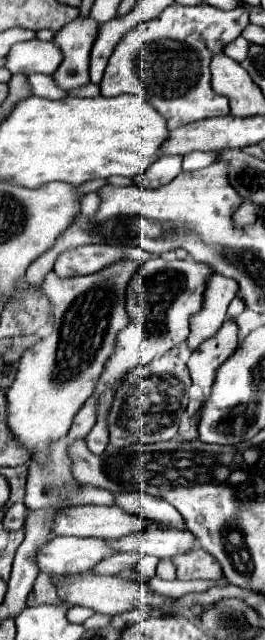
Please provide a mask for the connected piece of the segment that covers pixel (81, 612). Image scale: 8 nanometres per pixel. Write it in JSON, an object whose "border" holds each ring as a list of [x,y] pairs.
{"border":[[[71,607],[67,619],[69,619],[71,623],[83,623],[83,621],[87,621],[91,615],[95,615],[95,611],[91,611],[91,609],[87,609],[87,607]]]}

